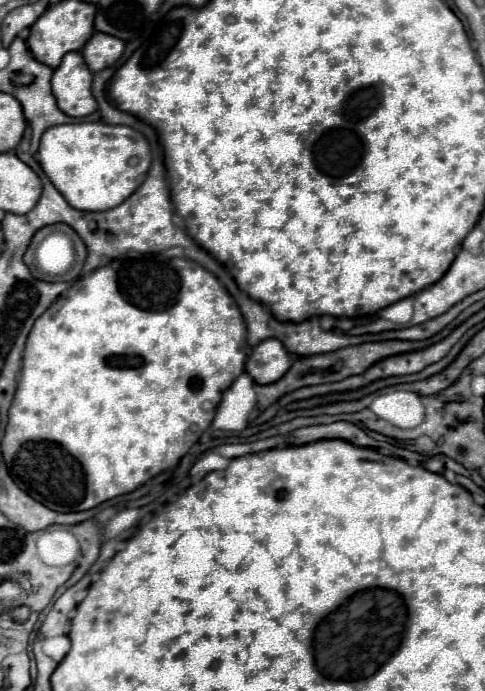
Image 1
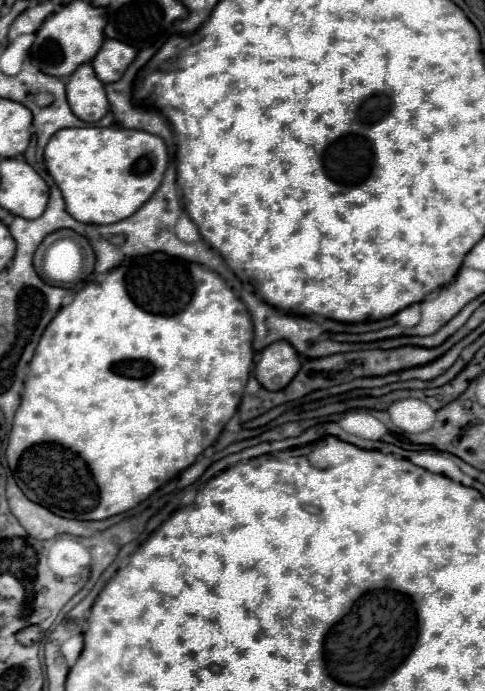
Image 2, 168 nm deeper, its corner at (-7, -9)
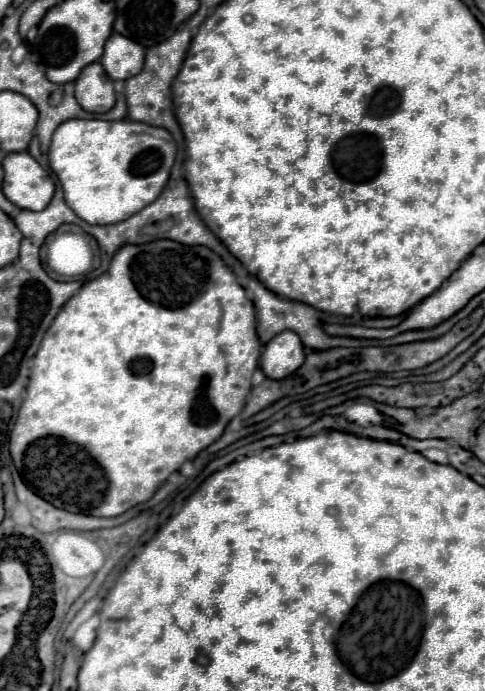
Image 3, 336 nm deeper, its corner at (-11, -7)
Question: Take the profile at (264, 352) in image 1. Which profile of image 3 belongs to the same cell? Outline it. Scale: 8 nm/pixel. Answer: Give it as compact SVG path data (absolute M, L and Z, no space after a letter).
M286 330L274 336L260 356L262 372L272 380L282 380L294 374L304 362L304 346L296 332Z

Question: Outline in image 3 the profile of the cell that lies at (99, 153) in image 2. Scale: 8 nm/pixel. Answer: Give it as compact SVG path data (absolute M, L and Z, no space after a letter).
M132 120L62 122L48 152L68 206L88 224L116 224L152 204L168 182L174 156L176 142L170 132Z

